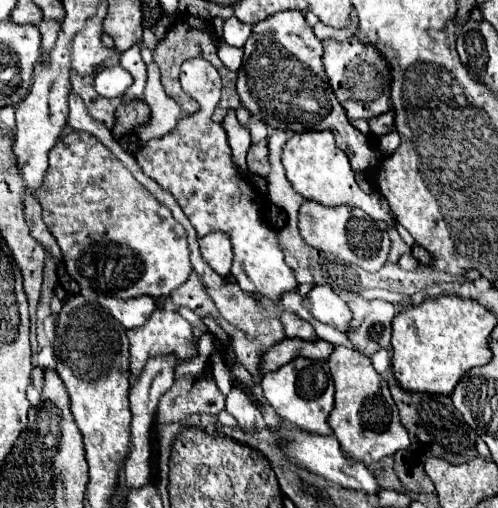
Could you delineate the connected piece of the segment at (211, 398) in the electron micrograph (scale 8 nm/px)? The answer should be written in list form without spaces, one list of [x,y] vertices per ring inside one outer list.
[[[190,376],[180,378],[160,398],[156,412],[156,424],[184,422],[192,414],[220,414],[224,410],[224,396],[218,392],[212,376]]]

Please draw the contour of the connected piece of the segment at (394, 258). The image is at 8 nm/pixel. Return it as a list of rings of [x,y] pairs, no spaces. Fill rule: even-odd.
[[[388,228],[388,234],[390,234],[390,240],[392,240],[390,262],[398,262],[398,258],[400,258],[404,252],[410,252],[410,246],[398,236],[398,232],[396,232],[394,228]]]

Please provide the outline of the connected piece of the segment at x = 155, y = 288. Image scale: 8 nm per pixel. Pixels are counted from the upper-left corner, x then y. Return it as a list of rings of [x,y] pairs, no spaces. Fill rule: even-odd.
[[[70,132],[68,136],[64,136],[62,140],[58,140],[58,144],[50,150],[48,154],[50,158],[50,166],[46,170],[46,176],[44,176],[44,182],[42,186],[36,190],[36,198],[42,206],[42,218],[44,218],[44,224],[48,226],[48,230],[52,232],[52,236],[56,238],[60,250],[62,250],[62,256],[64,256],[64,266],[68,270],[68,274],[80,284],[80,288],[92,288],[94,292],[98,294],[104,294],[104,296],[116,296],[120,300],[130,300],[130,298],[136,298],[136,296],[152,296],[152,298],[158,298],[158,296],[168,296],[172,290],[176,290],[180,284],[184,284],[192,272],[192,266],[190,266],[190,258],[188,258],[188,244],[186,244],[186,232],[184,228],[172,218],[170,210],[166,206],[162,206],[160,202],[156,202],[144,188],[140,188],[138,180],[130,174],[130,170],[106,148],[102,146],[92,134],[88,132]]]

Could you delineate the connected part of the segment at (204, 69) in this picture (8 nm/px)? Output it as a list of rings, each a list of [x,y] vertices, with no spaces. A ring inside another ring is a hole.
[[[190,58],[182,64],[180,84],[182,90],[200,104],[200,110],[180,118],[176,128],[166,136],[148,140],[136,154],[138,166],[176,198],[198,238],[218,230],[230,236],[234,252],[232,276],[244,292],[260,294],[278,302],[282,292],[296,290],[296,280],[284,262],[284,252],[280,250],[276,232],[262,222],[260,202],[254,202],[240,190],[240,172],[232,160],[226,130],[222,124],[212,122],[212,112],[220,102],[220,74],[212,64],[208,64],[208,60]]]

